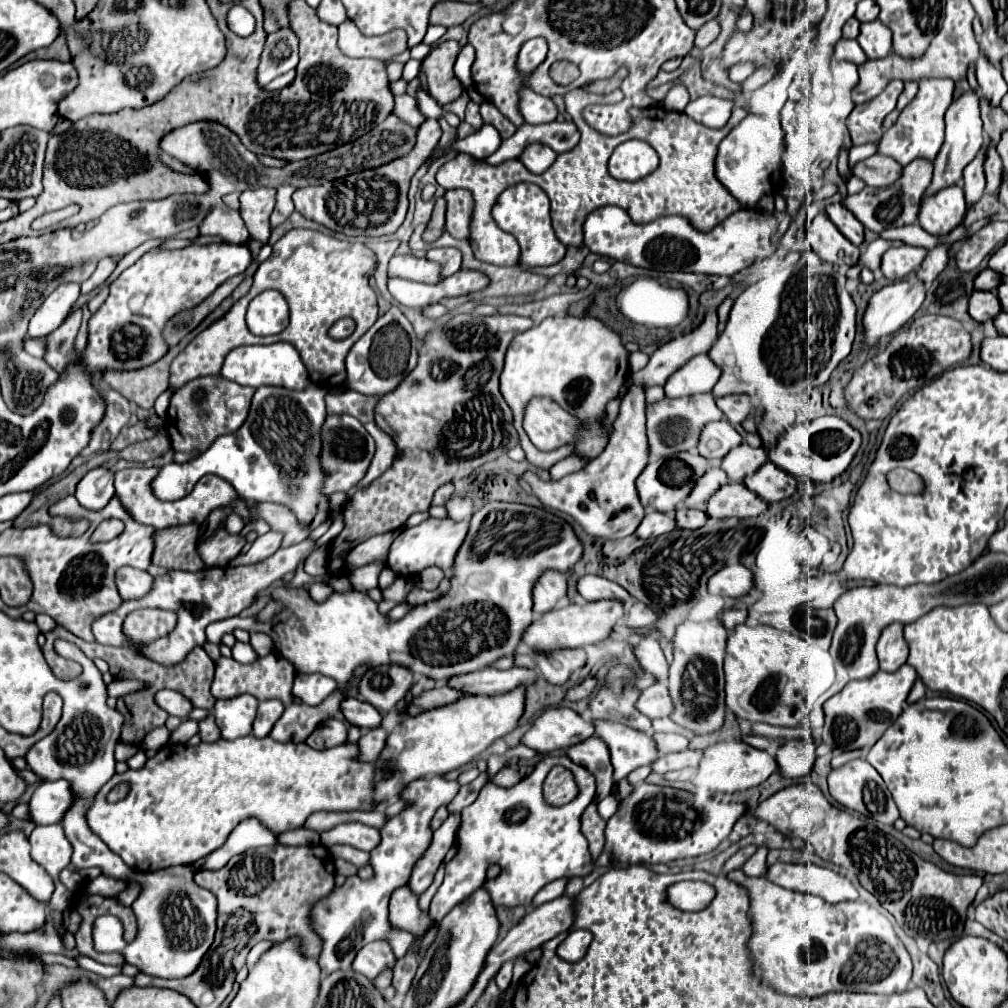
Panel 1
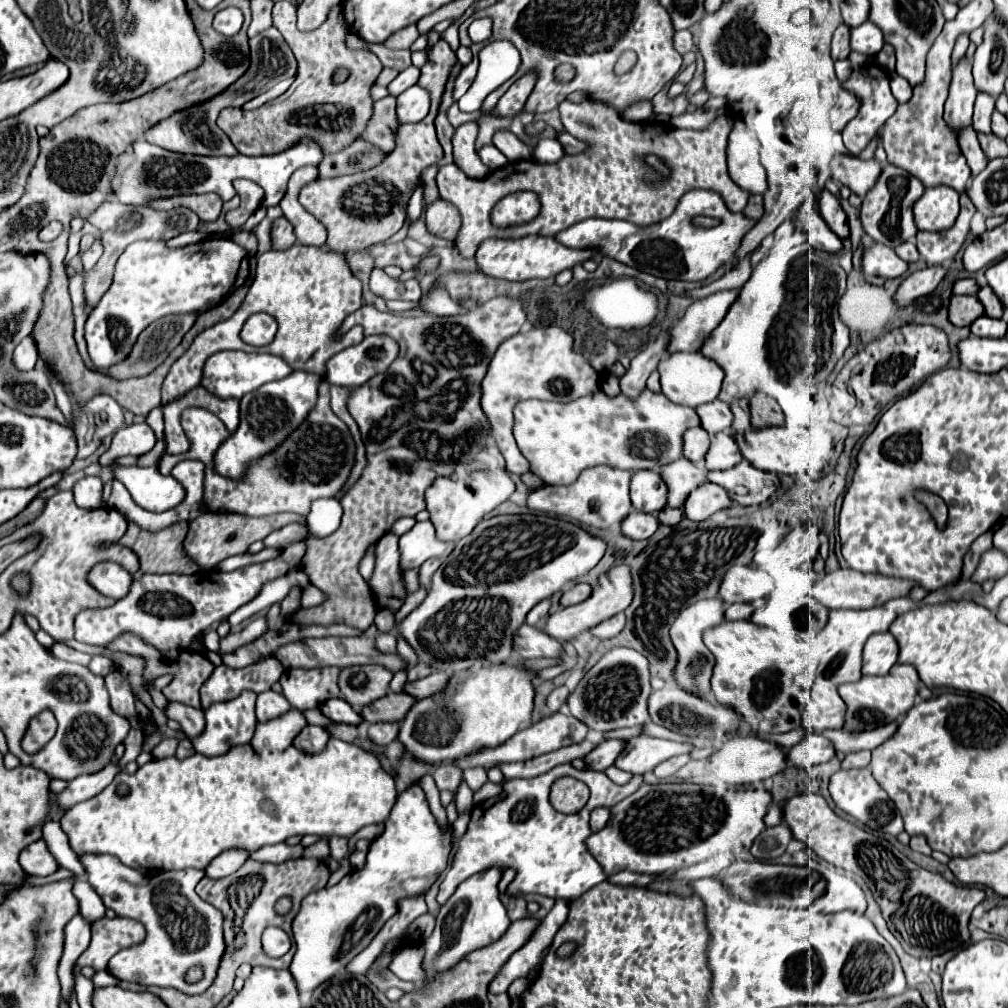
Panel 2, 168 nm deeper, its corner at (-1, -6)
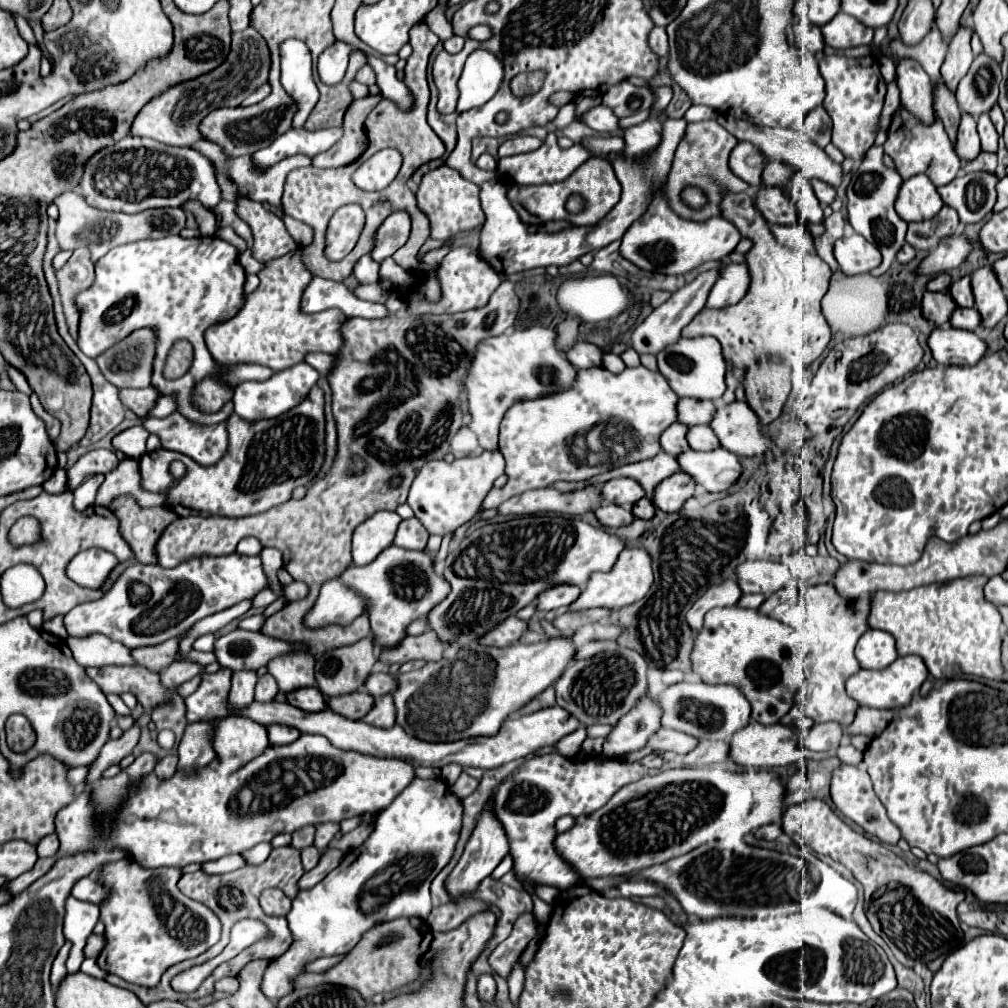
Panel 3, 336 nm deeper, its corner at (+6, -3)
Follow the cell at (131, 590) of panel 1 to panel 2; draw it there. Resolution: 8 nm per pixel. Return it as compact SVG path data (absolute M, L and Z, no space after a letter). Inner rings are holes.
M101 561L97 563L91 571L87 581L103 595L113 597L113 599L121 599L129 593L129 587L133 583L133 577L127 569L123 569L121 565L113 563L113 561Z

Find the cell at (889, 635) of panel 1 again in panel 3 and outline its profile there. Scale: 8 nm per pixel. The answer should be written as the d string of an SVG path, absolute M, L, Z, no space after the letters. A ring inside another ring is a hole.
M866 630L856 644L856 658L860 662L860 668L882 670L890 666L898 658L894 638L890 638L890 634L884 630Z

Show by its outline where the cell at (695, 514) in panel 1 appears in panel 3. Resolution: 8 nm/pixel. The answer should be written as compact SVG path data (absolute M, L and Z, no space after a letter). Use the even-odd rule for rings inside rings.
M642 498L642 500L638 500L636 504L634 504L634 516L636 518L644 518L644 520L650 520L650 518L654 518L654 514L656 514L656 506L654 506L654 502L650 500L650 498Z

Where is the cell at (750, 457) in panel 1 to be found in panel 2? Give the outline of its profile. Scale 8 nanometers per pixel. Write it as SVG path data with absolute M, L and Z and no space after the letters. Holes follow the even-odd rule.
M715 433L709 453L705 455L707 469L729 469L741 461L741 451L727 433Z

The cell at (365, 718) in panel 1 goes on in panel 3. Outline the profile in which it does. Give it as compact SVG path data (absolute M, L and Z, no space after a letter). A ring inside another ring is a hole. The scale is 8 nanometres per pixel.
M306 688L306 690L296 690L294 694L286 696L288 704L302 708L306 712L324 712L328 710L326 706L326 698L322 696L322 692L318 688Z

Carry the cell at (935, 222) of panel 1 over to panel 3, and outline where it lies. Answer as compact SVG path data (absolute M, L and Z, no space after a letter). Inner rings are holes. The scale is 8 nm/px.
M926 174L906 180L896 200L896 212L906 222L930 220L942 210L942 206L944 202Z

